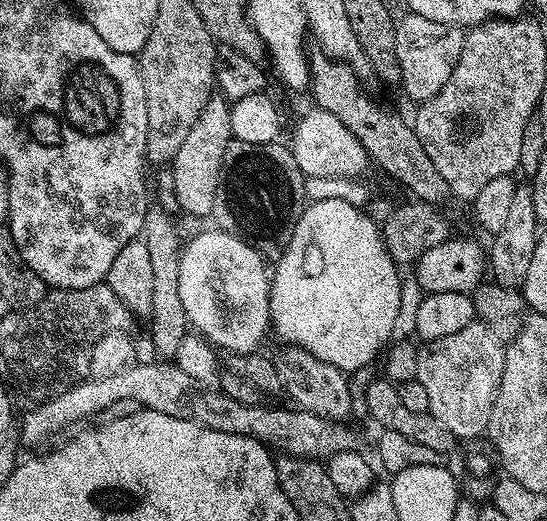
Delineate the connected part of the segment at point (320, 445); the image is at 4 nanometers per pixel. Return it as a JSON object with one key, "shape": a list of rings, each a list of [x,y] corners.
{"shape":[[[135,362],[128,370],[116,374],[113,378],[95,380],[87,378],[82,383],[72,386],[64,394],[51,396],[35,403],[34,409],[20,420],[20,440],[23,445],[42,444],[49,436],[65,430],[69,424],[78,424],[113,404],[122,404],[131,400],[134,406],[151,408],[160,414],[180,418],[184,422],[196,422],[208,430],[220,430],[224,434],[251,436],[271,450],[287,456],[296,456],[300,460],[329,461],[331,456],[341,452],[356,452],[363,446],[362,436],[349,423],[341,420],[325,420],[311,412],[303,412],[297,407],[265,408],[262,402],[245,404],[228,398],[217,387],[196,382],[196,378],[184,374],[177,363],[142,364]]]}

